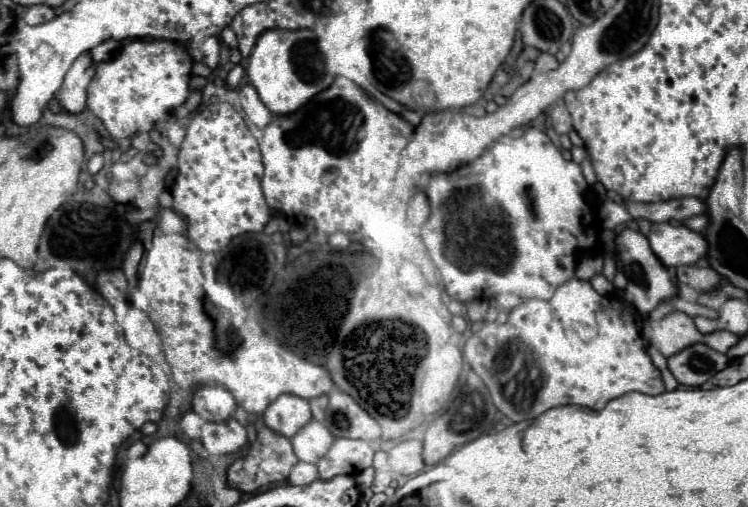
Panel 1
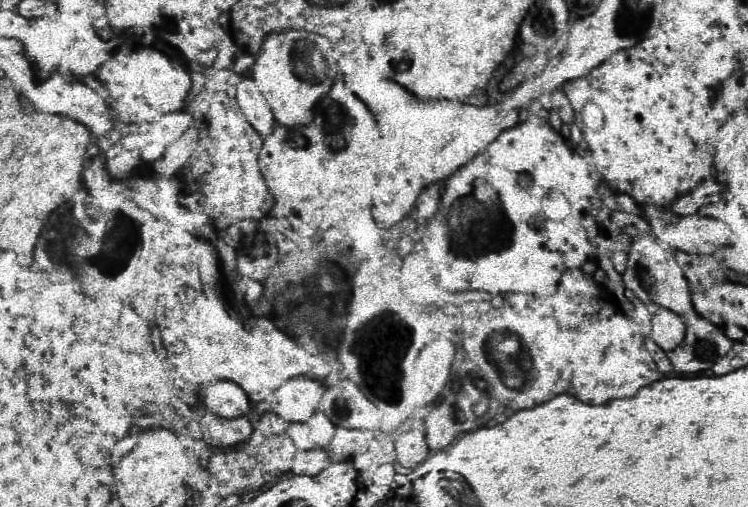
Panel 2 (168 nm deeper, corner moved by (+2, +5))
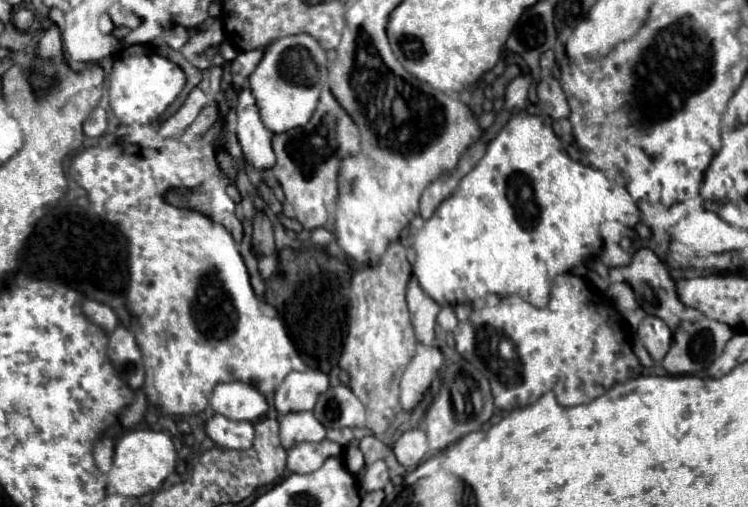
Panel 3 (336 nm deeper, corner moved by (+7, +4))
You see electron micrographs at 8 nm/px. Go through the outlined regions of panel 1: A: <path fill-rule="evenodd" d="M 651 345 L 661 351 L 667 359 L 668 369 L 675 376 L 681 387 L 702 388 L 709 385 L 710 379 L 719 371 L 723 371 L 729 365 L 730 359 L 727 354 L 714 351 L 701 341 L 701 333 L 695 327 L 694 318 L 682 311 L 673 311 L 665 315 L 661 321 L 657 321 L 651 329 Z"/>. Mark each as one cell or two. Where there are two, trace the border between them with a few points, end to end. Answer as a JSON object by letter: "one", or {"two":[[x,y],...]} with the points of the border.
{"A":{"two":[[698,343],[694,342],[669,357]]}}

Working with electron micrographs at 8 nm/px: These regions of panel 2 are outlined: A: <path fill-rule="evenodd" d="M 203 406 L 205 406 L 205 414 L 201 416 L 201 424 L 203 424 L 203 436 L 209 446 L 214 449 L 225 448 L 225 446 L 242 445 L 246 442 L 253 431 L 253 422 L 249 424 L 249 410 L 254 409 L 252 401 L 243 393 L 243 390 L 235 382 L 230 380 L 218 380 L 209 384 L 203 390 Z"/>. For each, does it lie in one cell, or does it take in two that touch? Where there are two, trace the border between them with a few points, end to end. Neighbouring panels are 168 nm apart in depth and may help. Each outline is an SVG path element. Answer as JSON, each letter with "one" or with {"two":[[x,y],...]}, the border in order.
{"A":{"two":[[207,412],[210,411],[225,418],[243,414],[248,416]]}}

